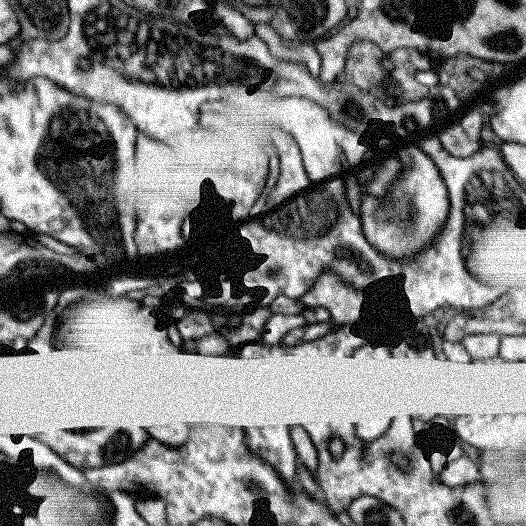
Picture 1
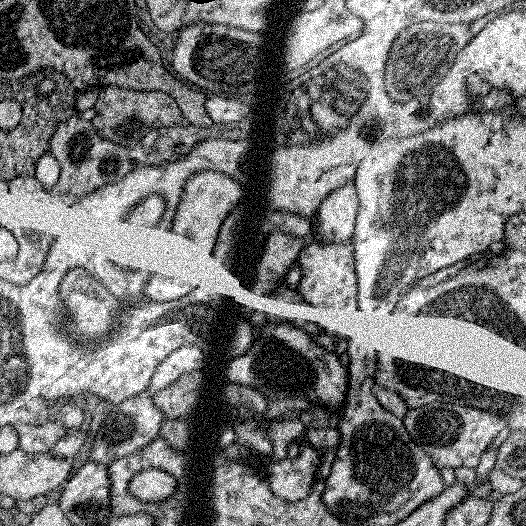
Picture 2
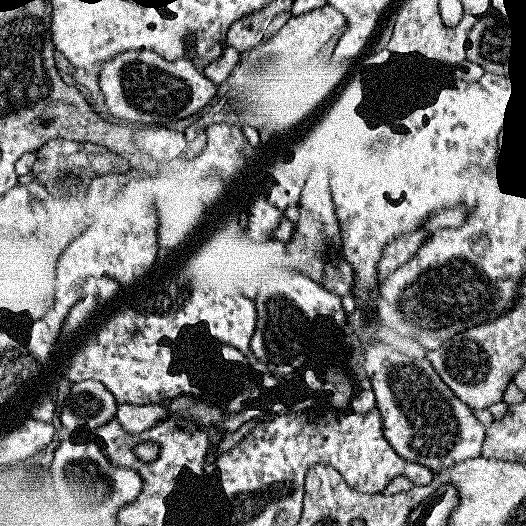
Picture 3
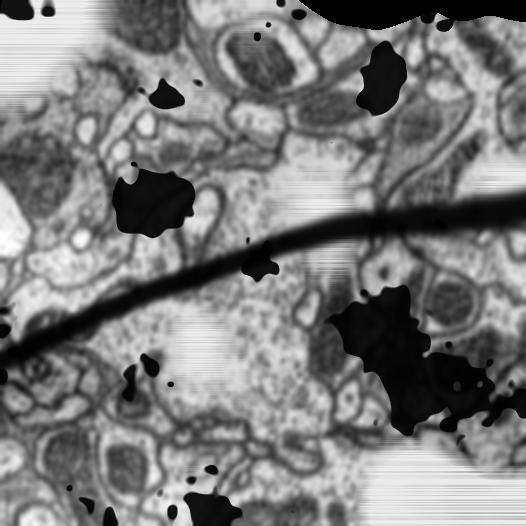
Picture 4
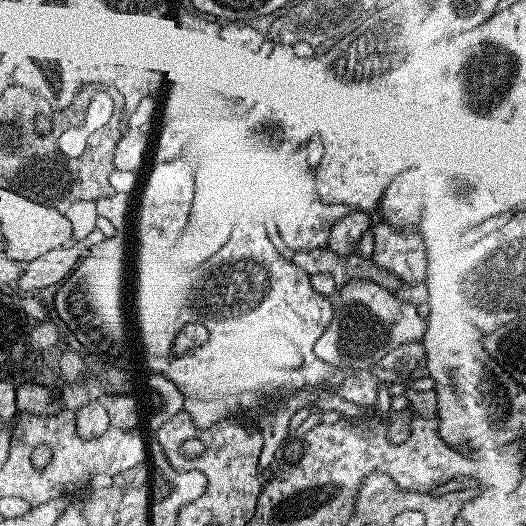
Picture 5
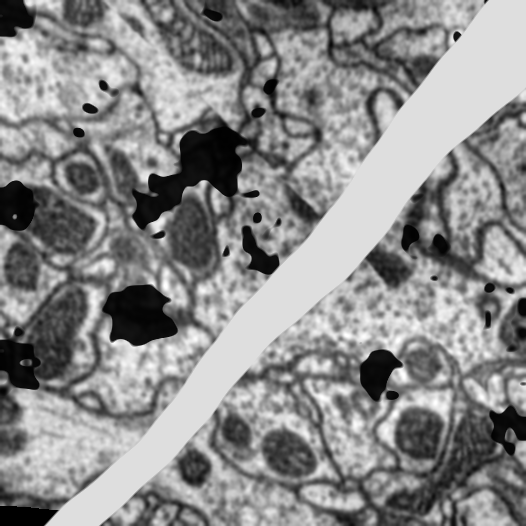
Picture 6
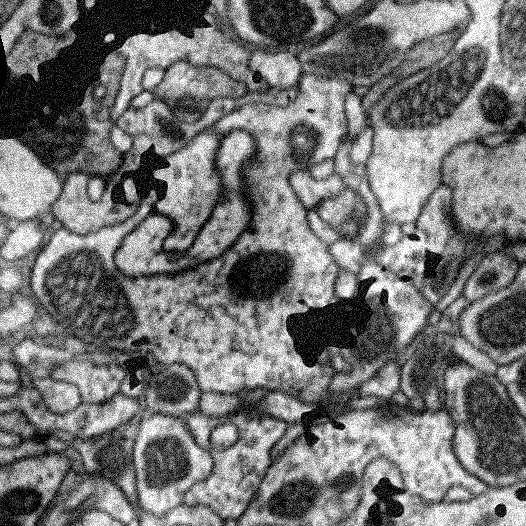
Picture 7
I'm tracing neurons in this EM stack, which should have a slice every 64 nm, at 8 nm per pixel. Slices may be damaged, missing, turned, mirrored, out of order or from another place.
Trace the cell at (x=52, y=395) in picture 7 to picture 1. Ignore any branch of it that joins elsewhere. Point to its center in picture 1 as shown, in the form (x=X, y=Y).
(x=518, y=349)

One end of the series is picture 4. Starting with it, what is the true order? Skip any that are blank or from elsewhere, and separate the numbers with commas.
4, 6, 7, 3, 5, 2, 1

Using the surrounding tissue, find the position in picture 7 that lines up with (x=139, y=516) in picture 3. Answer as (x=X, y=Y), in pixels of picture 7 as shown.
(x=203, y=497)

